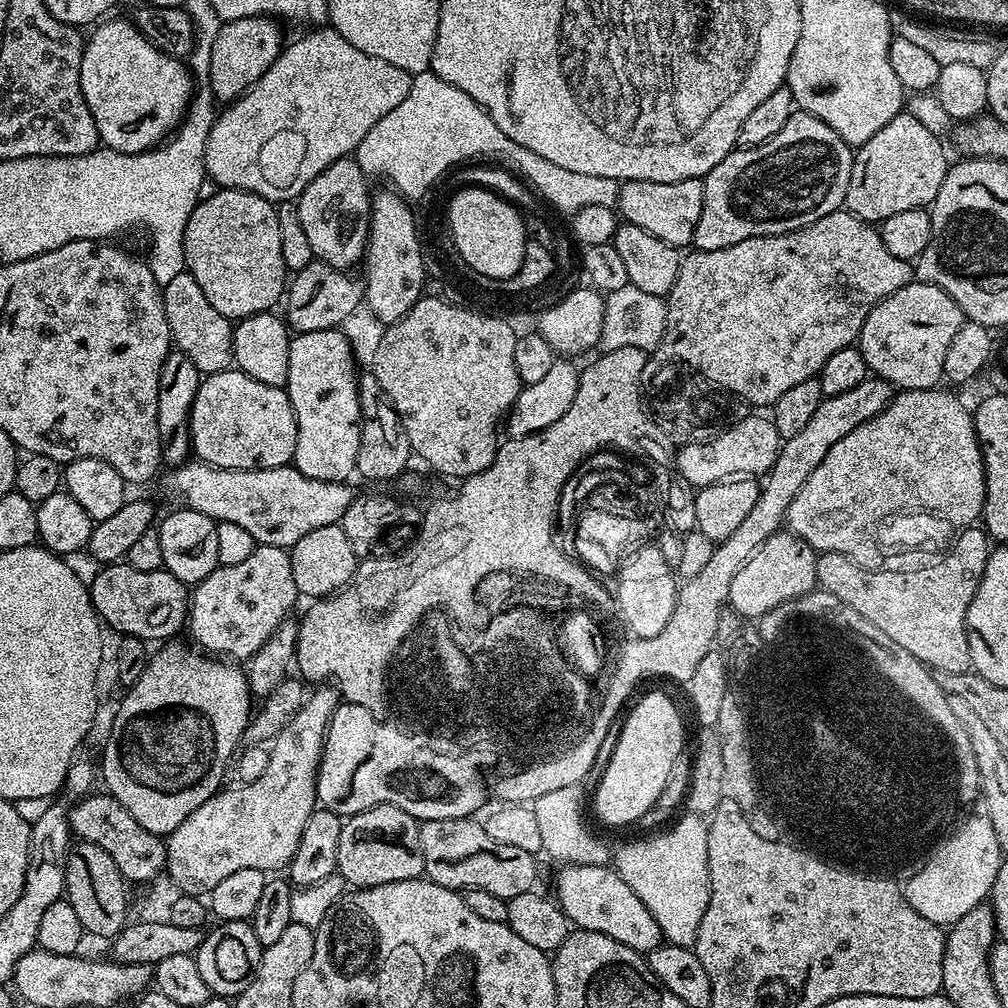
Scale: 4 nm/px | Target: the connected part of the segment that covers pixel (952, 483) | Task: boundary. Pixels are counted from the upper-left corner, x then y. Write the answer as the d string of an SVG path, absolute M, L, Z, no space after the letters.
M943 387L926 390L900 390L874 418L862 422L818 462L818 470L806 478L806 486L790 502L786 517L787 531L799 536L814 551L837 552L850 556L859 568L866 568L864 560L864 524L872 524L880 512L900 508L900 504L924 504L944 512L956 524L975 525L984 515L986 474L980 443L976 437L976 421L970 408L956 396L943 392Z

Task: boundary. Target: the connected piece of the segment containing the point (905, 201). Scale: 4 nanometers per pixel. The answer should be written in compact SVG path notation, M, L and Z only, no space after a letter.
M901 110L870 142L859 145L855 149L850 170L850 186L846 190L843 207L853 212L859 220L879 222L890 218L890 214L898 214L901 210L914 210L915 208L928 208L933 198L942 187L942 178L946 178L950 167L950 159L944 153L944 144L937 133L926 130L918 118L914 118L911 111Z

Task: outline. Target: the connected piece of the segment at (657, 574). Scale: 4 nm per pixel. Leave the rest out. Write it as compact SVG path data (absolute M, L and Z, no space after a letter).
M652 542L641 543L634 554L624 557L614 579L614 604L617 609L620 607L620 616L632 631L631 635L641 640L662 634L662 626L666 626L666 622L670 622L670 614L674 614L678 580L673 569L668 567L666 558L662 558L659 547Z

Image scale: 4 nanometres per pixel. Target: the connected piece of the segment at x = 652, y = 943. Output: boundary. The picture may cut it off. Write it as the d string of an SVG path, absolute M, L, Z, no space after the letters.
M569 864L559 869L554 899L577 929L604 934L622 946L647 954L660 947L660 927L646 906L636 897L611 867L604 864Z

